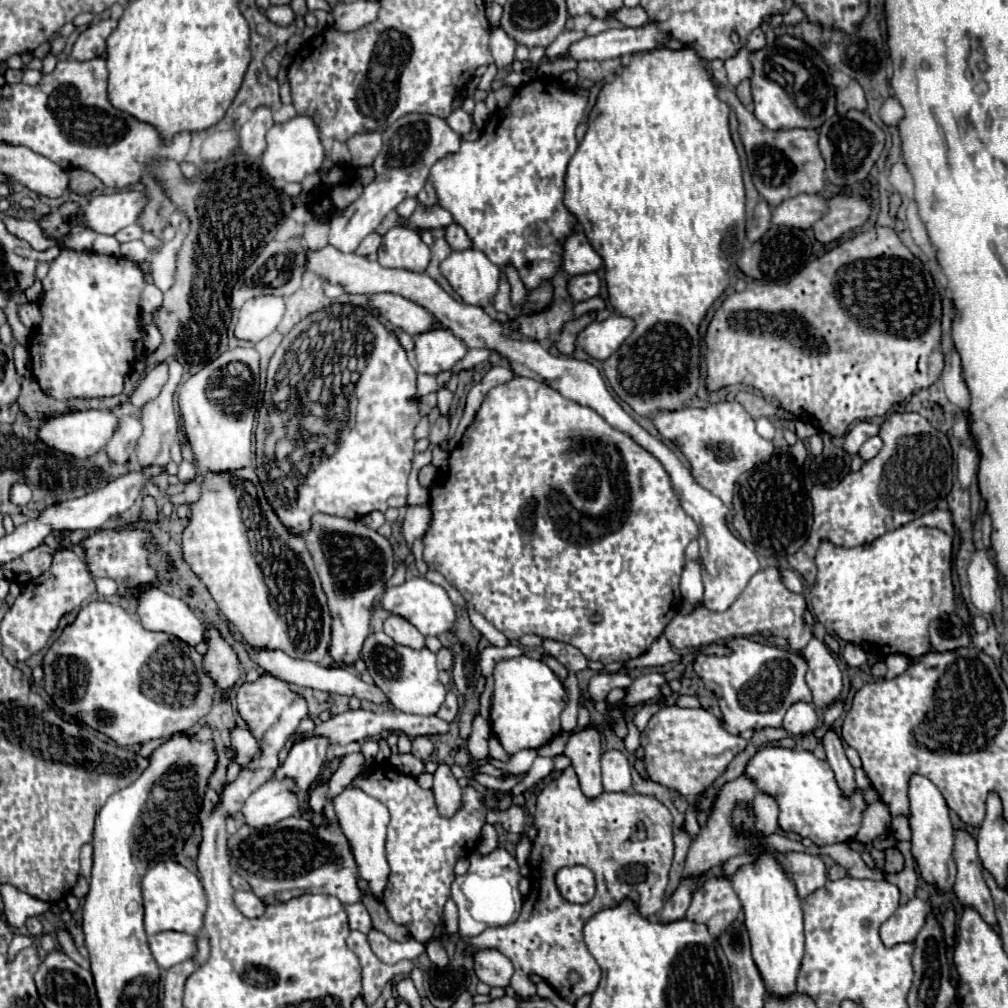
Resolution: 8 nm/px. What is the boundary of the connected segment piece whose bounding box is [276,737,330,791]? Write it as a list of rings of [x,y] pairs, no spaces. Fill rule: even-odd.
[[[304,737],[300,743],[294,743],[284,765],[276,771],[276,779],[290,777],[296,781],[296,791],[310,789],[322,771],[328,745],[330,741],[324,737]]]

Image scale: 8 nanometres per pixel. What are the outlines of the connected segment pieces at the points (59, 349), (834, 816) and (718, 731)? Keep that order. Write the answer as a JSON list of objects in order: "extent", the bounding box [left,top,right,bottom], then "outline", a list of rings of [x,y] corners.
[{"extent":[28,251,144,401],"outline":[[[62,251],[62,255],[50,263],[50,271],[42,279],[42,287],[42,323],[32,329],[28,347],[32,357],[32,373],[42,391],[62,401],[122,393],[124,377],[130,373],[134,361],[144,353],[144,335],[138,321],[140,293],[144,287],[144,273],[140,265],[124,257],[100,255],[96,251]]]},{"extent":[746,746,866,845],"outline":[[[766,746],[760,749],[746,765],[746,775],[754,779],[758,791],[770,793],[780,807],[778,823],[784,831],[798,833],[812,839],[816,845],[832,845],[838,841],[852,841],[862,825],[862,815],[866,809],[864,793],[860,791],[860,803],[856,797],[846,797],[828,761],[820,761],[810,751],[782,749]]]},{"extent":[636,705,746,803],"outline":[[[678,705],[662,707],[654,713],[640,733],[636,757],[642,759],[648,777],[660,785],[682,793],[690,803],[696,803],[704,791],[724,773],[728,763],[746,747],[746,739],[730,735],[706,709],[684,709]]]}]

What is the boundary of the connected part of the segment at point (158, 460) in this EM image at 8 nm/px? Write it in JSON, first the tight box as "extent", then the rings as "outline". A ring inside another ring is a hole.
{"extent":[136,361,184,467],"outline":[[[172,361],[170,363],[170,379],[168,383],[164,385],[162,393],[150,401],[144,409],[142,409],[142,435],[136,443],[136,467],[166,467],[170,463],[170,445],[176,441],[176,435],[178,435],[178,415],[174,411],[174,391],[176,391],[176,385],[180,383],[184,375],[184,365],[180,361]]]}

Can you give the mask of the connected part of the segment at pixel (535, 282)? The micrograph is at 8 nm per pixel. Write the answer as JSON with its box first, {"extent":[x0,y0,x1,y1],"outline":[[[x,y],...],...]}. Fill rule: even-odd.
{"extent":[430,77,588,289],"outline":[[[544,77],[534,79],[534,81],[530,81],[528,85],[522,85],[522,87],[518,89],[518,93],[514,95],[514,99],[510,101],[510,105],[508,105],[502,113],[494,113],[494,115],[490,117],[490,119],[492,119],[490,125],[486,125],[484,133],[482,133],[476,141],[462,141],[458,153],[440,159],[440,161],[432,167],[432,171],[430,171],[430,183],[432,183],[434,189],[436,189],[436,195],[438,195],[438,199],[440,199],[440,207],[448,209],[448,211],[452,213],[454,221],[466,229],[468,237],[472,239],[472,247],[484,251],[484,253],[488,255],[488,259],[492,259],[498,267],[506,267],[508,263],[512,263],[512,265],[518,269],[518,273],[520,273],[520,277],[522,277],[522,281],[524,281],[524,285],[526,285],[528,289],[534,289],[534,287],[538,287],[544,279],[552,279],[552,277],[554,277],[554,273],[556,273],[558,267],[562,265],[564,239],[572,233],[574,223],[576,223],[576,217],[564,207],[562,197],[564,197],[564,175],[566,175],[566,167],[568,167],[568,161],[570,161],[570,157],[574,155],[574,151],[576,151],[576,147],[578,147],[576,127],[578,127],[578,123],[580,123],[582,117],[584,117],[586,105],[588,105],[588,99],[586,99],[584,95],[576,95],[576,93],[568,91],[558,79],[544,79]]]}

